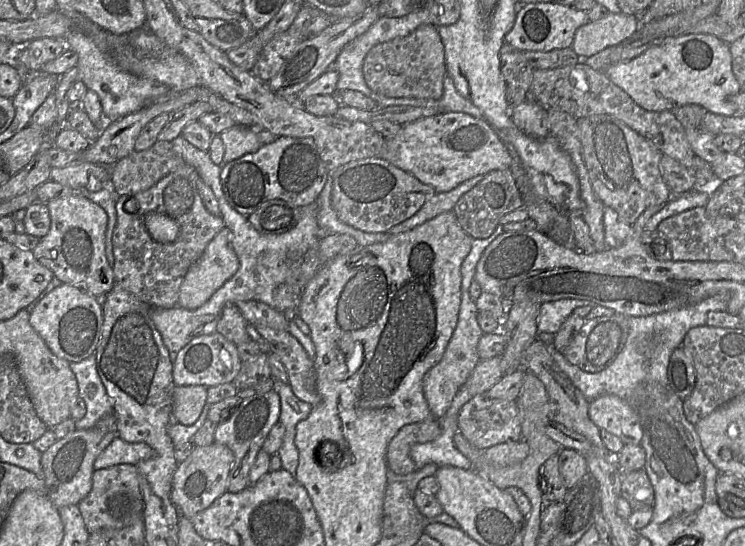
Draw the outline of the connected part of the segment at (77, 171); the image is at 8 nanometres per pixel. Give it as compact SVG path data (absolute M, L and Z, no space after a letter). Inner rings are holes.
M80 159L65 167L51 168L50 170L50 180L67 185L72 189L85 187L91 176L95 176L106 185L109 181L106 166L85 162Z

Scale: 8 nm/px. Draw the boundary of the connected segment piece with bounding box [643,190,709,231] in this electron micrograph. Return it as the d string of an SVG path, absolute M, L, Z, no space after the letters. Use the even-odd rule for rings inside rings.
M691 190L685 193L671 192L663 208L655 213L645 224L644 229L653 231L663 220L677 215L681 212L705 207L709 199L709 193L704 191Z

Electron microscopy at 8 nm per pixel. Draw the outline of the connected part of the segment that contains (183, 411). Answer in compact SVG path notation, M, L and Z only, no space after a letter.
M176 386L173 392L172 417L174 422L192 425L200 417L207 404L208 387Z

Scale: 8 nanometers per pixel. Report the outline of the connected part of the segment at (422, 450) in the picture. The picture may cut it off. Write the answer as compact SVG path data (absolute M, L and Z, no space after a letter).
M459 388L445 415L439 420L441 434L433 441L413 444L410 457L416 470L434 463L438 467L453 466L465 470L473 469L471 461L454 444L454 435L458 432L458 416L463 405L471 398L467 388Z

